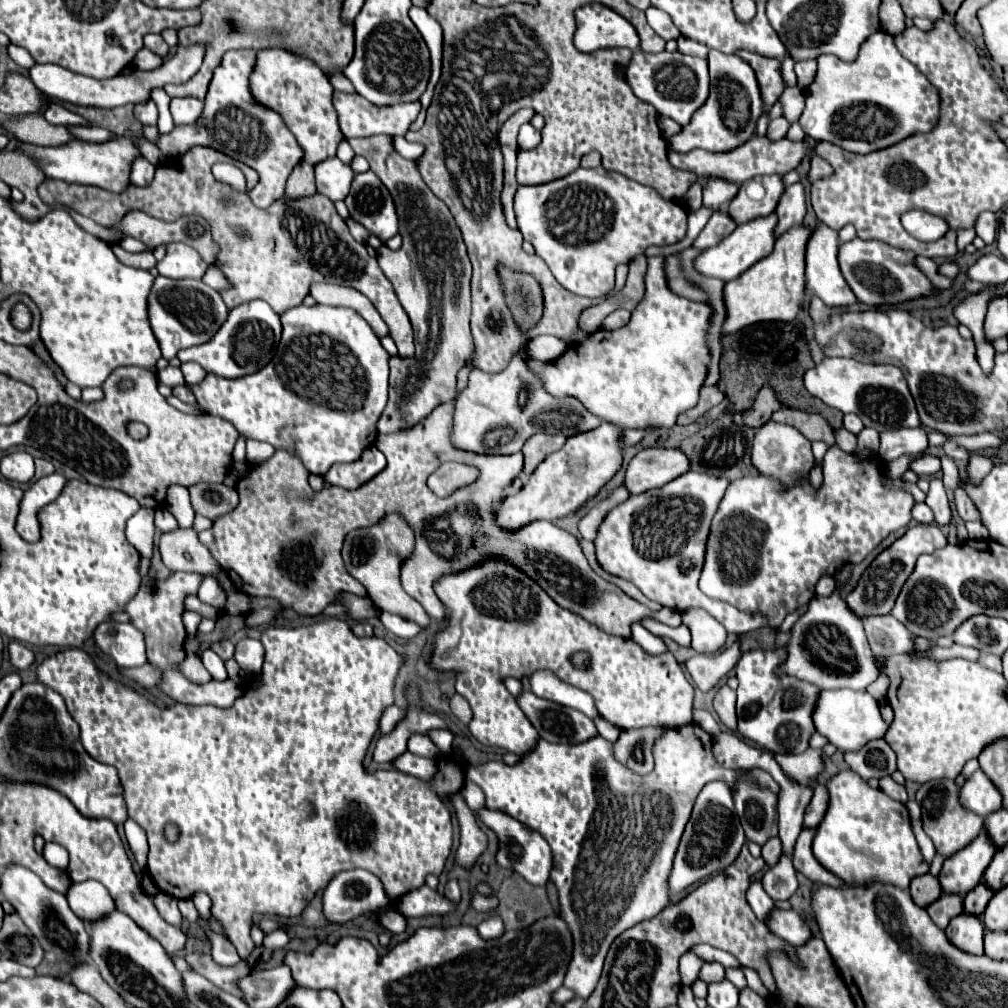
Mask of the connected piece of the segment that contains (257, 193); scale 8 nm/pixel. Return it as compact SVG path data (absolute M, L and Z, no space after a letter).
M230 50L224 54L220 66L214 70L214 78L210 82L204 112L200 120L192 126L176 126L170 134L160 136L158 148L164 152L164 156L180 156L190 146L212 146L244 164L254 168L260 174L260 182L250 192L252 202L258 208L268 208L272 202L284 196L286 178L290 176L292 168L302 160L302 148L298 146L296 138L288 132L282 118L260 106L250 90L248 90L248 76L252 72L256 60L254 50Z

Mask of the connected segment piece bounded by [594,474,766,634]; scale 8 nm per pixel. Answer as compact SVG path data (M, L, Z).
M690 474L678 476L662 488L630 496L626 502L608 512L594 544L600 566L606 572L636 584L650 600L678 612L690 606L704 608L728 632L748 634L760 626L766 626L766 620L760 614L740 612L726 602L704 596L698 590L710 520L716 514L726 486L726 478L716 478L710 474Z

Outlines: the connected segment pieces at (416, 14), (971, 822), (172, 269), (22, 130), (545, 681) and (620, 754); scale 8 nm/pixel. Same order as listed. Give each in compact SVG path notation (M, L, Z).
M410 8L410 18L414 20L414 26L422 32L422 38L430 50L431 74L426 92L419 99L422 108L428 108L434 95L434 89L440 74L442 74L442 28L440 24L424 10L424 8Z
M934 780L928 784L922 784L916 792L916 802L922 808L922 828L934 842L934 848L940 856L954 856L954 852L960 852L960 848L966 848L980 832L984 820L972 812L966 812L958 804L958 788L954 780Z
M168 244L168 252L164 256L164 260L160 260L156 264L156 270L166 276L166 278L196 278L202 280L202 276L208 270L208 264L200 258L200 254L182 244Z
M26 116L20 120L4 122L18 142L30 142L38 146L58 146L72 140L64 126L48 124L42 116Z
M534 672L530 676L530 684L532 684L532 692L538 698L574 708L592 720L598 716L592 696L588 696L586 692L582 692L578 688L572 688L570 684L566 684L562 680L558 680L552 672Z
M638 728L622 730L620 738L614 742L614 756L620 764L636 774L648 774L654 768L652 744L664 732L664 728Z

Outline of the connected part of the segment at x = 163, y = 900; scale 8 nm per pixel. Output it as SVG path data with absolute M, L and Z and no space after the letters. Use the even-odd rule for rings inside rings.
M158 892L156 896L154 896L154 906L156 906L156 910L160 912L160 916L168 922L168 924L172 924L172 926L176 926L176 928L182 928L182 914L180 914L180 910L178 910L178 906L176 906L176 898L172 898L172 896L166 896L164 892Z

